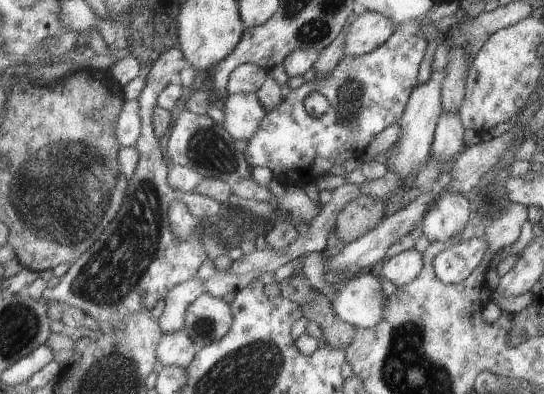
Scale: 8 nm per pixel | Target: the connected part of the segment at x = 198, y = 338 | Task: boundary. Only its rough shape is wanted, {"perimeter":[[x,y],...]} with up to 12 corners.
{"perimeter":[[203,294],[185,312],[185,332],[205,348],[233,324],[233,308]]}

